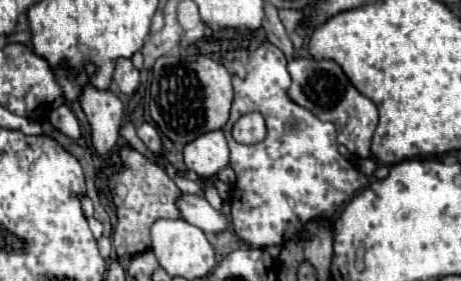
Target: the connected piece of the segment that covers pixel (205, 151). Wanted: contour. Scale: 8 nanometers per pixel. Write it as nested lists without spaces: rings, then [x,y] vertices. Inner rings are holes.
[[[208,131],[198,139],[184,145],[184,163],[190,171],[202,177],[214,177],[220,169],[228,165],[228,145],[222,131]]]

